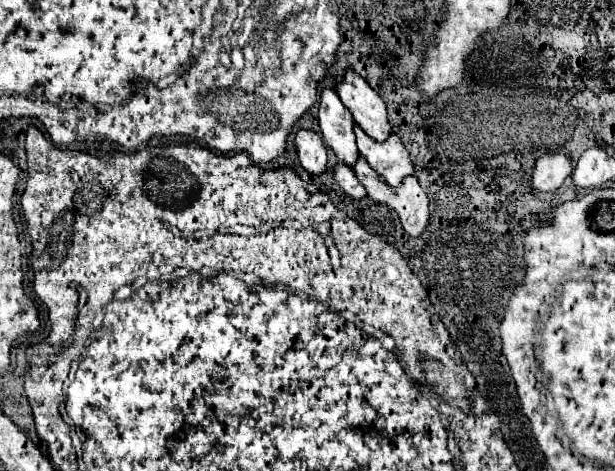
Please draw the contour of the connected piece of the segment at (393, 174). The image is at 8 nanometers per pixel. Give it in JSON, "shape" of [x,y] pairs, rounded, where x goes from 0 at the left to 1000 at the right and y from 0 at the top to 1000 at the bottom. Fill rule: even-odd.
{"shape":[[[577,270],[580,312],[587,333],[616,367],[636,397],[649,397],[655,376],[675,372],[672,342],[652,295],[639,282],[629,299],[607,299],[593,278]]]}

